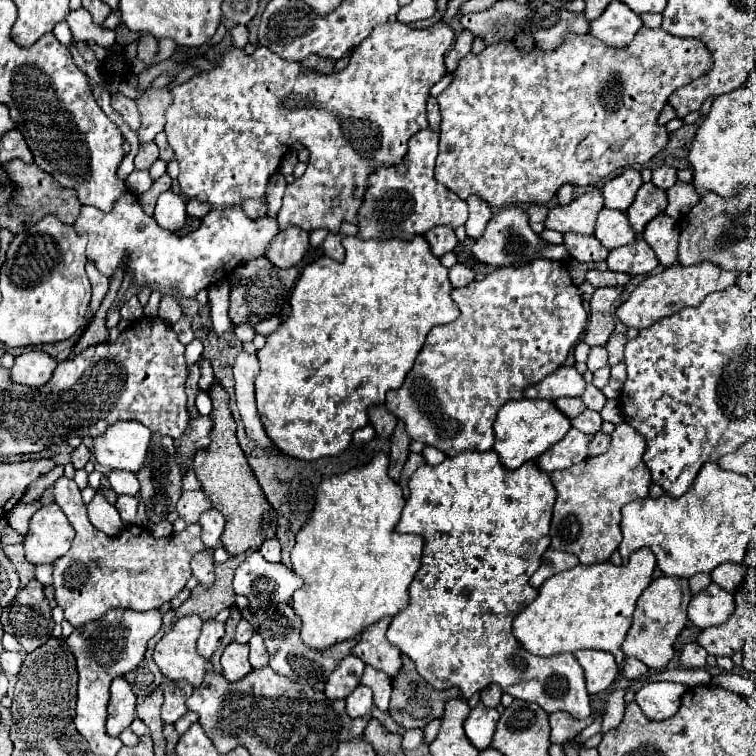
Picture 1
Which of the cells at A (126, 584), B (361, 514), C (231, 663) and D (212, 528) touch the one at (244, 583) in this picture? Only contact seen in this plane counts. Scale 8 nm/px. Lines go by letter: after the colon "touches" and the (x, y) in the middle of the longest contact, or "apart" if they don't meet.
A: apart
B: touches (301, 579)
C: apart
D: apart

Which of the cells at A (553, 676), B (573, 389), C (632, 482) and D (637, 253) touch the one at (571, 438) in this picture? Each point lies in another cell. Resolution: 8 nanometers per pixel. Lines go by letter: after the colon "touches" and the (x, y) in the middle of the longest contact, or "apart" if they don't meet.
A: touches (541, 468)
B: apart
C: touches (569, 466)
D: apart

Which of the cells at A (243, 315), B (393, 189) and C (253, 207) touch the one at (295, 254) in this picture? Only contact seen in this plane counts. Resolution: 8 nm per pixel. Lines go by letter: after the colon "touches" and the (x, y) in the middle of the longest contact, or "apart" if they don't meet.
A: touches (276, 265)
B: apart
C: apart

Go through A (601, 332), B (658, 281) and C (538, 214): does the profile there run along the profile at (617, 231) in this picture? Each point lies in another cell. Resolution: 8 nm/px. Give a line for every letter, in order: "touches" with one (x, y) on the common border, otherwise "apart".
A: apart
B: apart
C: apart

